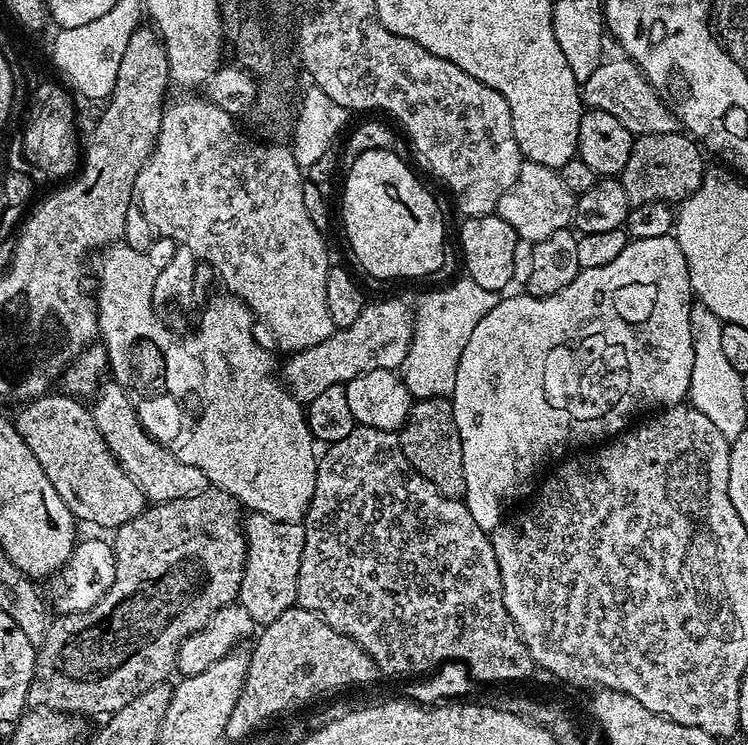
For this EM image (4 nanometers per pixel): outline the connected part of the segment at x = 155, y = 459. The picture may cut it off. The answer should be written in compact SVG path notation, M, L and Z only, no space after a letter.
M115 382L106 384L95 393L92 401L96 401L90 404L92 422L124 473L143 490L145 497L161 504L174 498L193 496L209 487L208 479L202 474L202 470L198 470L198 466L186 466L186 462L174 458L172 452L157 442L147 428L143 428L132 401L125 396L124 390Z

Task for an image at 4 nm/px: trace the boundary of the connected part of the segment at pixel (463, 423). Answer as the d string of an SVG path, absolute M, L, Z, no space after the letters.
M672 234L658 238L646 238L642 241L642 248L644 248L644 260L621 258L606 266L583 269L576 275L574 282L558 290L558 294L549 296L505 295L497 299L494 310L490 310L490 314L486 314L486 318L482 318L482 322L474 326L466 342L466 350L462 350L462 358L458 358L458 374L454 378L454 390L450 399L454 410L454 422L462 438L462 471L466 473L466 490L462 499L464 505L470 510L470 518L474 518L474 522L478 522L478 526L484 532L489 534L495 532L505 515L504 500L510 499L527 482L528 475L539 464L546 463L551 456L559 457L569 450L576 450L581 446L592 446L597 442L618 436L633 423L632 416L639 417L653 410L671 408L672 405L681 403L687 397L690 370L693 369L694 364L694 346L690 338L690 314L694 303L694 293L690 286L686 260L675 235Z

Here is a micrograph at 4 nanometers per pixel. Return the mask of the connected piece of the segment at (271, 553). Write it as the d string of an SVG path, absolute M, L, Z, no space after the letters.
M252 512L243 521L244 541L248 543L248 553L244 563L244 573L240 583L238 603L254 618L258 626L274 622L274 618L286 614L286 610L296 604L298 586L298 566L302 566L302 550L306 542L303 523L295 520L275 520Z

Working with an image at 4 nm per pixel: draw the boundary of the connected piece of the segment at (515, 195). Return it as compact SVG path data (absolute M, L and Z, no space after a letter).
M531 162L521 163L518 178L502 198L498 198L495 215L501 216L516 231L517 237L533 244L550 238L558 230L568 228L572 223L572 211L576 196L562 182L559 171Z

